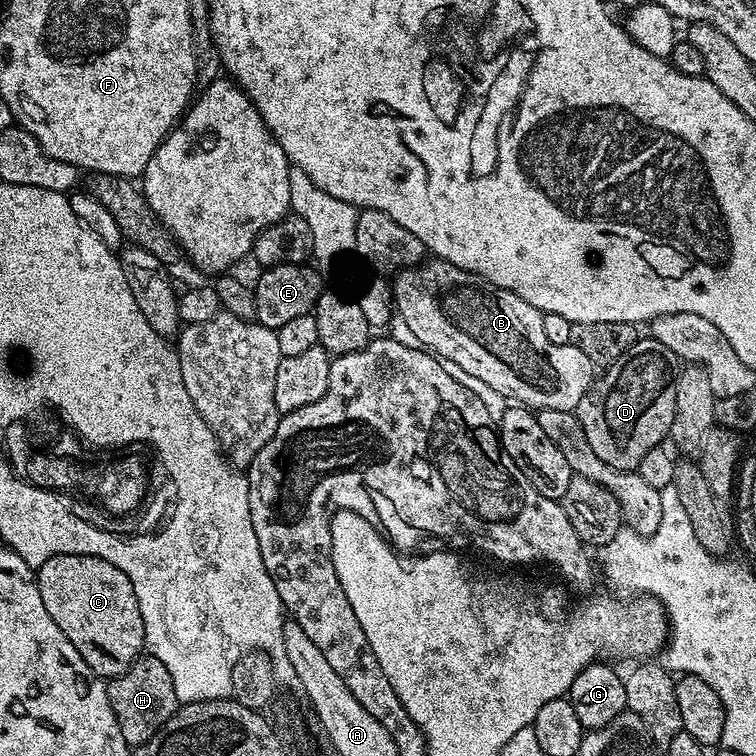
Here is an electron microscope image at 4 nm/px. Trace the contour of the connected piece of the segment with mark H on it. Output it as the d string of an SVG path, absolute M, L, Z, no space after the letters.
M141 654L121 676L113 676L107 681L110 710L118 720L118 730L126 738L129 746L145 744L172 715L175 714L178 701L175 696L174 682L166 667L158 658Z

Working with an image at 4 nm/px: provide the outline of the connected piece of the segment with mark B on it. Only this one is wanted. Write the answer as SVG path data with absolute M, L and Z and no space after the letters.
M435 258L395 273L391 289L395 311L410 326L410 334L419 347L435 354L441 361L454 362L471 377L486 382L491 389L498 390L517 405L533 410L545 408L570 412L582 402L586 390L592 385L594 365L590 358L573 344L554 346L554 342L549 342L542 326L544 313L530 306L530 302L522 302L518 294L510 294L510 290L502 290L489 280Z

